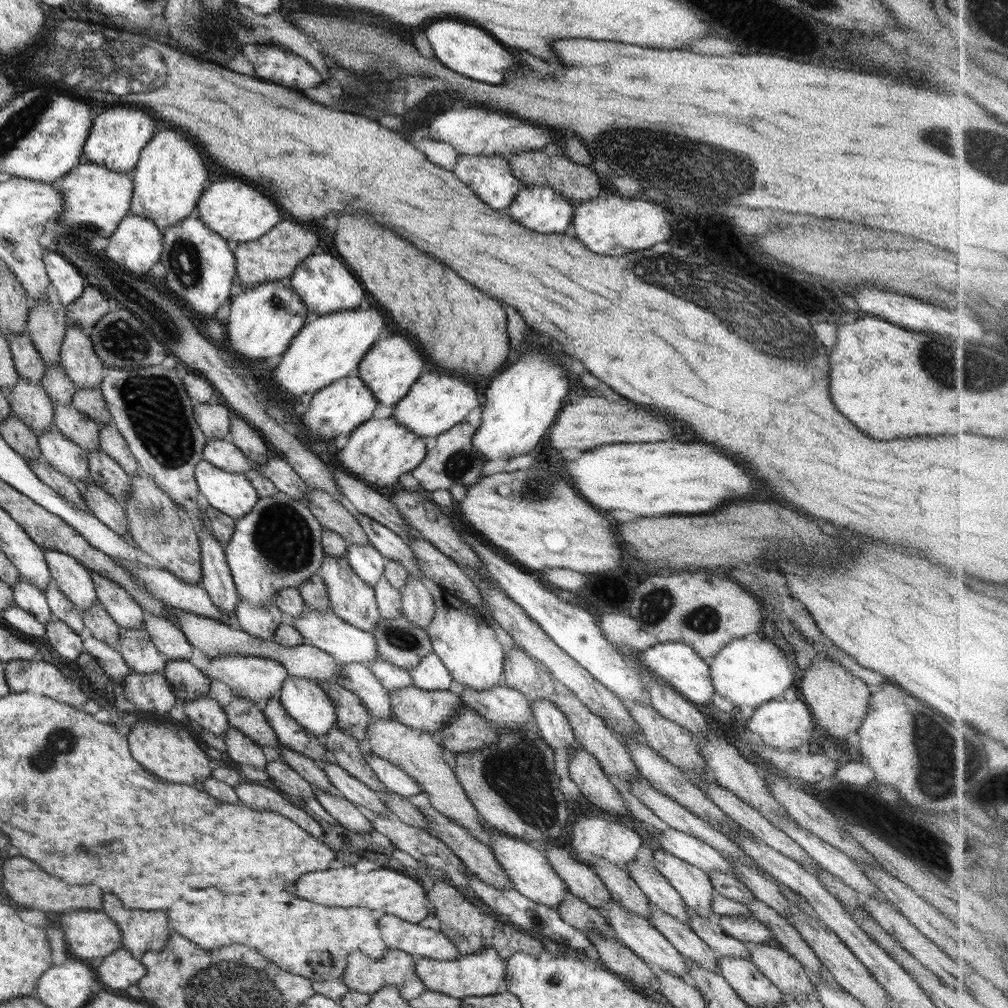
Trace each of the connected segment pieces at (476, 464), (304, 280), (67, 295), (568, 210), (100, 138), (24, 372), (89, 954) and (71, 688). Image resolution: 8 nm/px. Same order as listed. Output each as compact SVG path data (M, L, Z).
M465 420L452 425L446 432L436 436L436 446L428 450L421 464L412 470L412 477L418 480L418 484L424 491L450 490L452 484L462 484L466 487L476 484L478 480L486 478L481 474L483 468L488 464L488 459L480 456L478 451L472 447L472 436L477 428L472 427Z
M320 254L305 258L287 280L291 289L300 297L300 300L309 310L309 314L331 314L332 312L342 312L352 310L360 306L364 300L364 288L344 261L330 254Z
M48 252L44 255L47 263L48 276L51 276L52 286L56 288L57 298L65 308L77 298L88 286L88 280L63 255Z
M525 186L506 213L534 232L562 233L571 224L575 206L549 186Z
M105 108L92 120L91 134L83 146L83 160L95 162L104 168L110 168L112 172L130 172L138 166L139 156L143 152L145 144L156 133L156 120L152 120L145 110L130 108Z
M16 332L10 350L13 354L14 366L21 378L25 378L32 384L41 383L41 379L45 376L46 366L32 341L22 332Z
M88 910L68 911L58 918L70 956L84 961L107 958L122 949L123 934L110 916Z
M40 659L7 662L6 679L12 693L32 692L52 697L74 708L83 709L88 714L96 714L102 709L78 686L74 686L74 682L70 682L56 666Z

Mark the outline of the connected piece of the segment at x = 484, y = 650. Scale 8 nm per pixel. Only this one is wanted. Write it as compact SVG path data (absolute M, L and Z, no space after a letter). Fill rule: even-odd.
M436 588L431 596L435 601L436 612L431 623L425 628L430 637L432 650L449 670L455 685L467 686L472 690L487 690L502 682L504 648L496 639L492 617L484 616L475 606L452 593Z

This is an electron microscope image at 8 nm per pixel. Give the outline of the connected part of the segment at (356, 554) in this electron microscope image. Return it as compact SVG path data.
M350 544L345 558L366 585L373 588L383 578L384 555L372 544L366 546Z

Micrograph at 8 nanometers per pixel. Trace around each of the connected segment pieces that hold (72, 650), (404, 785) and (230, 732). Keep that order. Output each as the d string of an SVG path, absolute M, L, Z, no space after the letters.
M52 619L45 625L48 644L66 660L77 660L82 653L83 641L65 622Z
M366 749L364 752L366 762L376 773L378 780L384 784L387 790L395 792L400 796L410 797L413 800L417 797L424 798L424 792L421 792L420 785L405 772L402 772L391 762L380 758L372 751Z
M233 726L225 732L224 737L227 754L234 762L251 766L256 770L266 770L268 760L266 760L259 744L256 744L246 734L236 730Z

